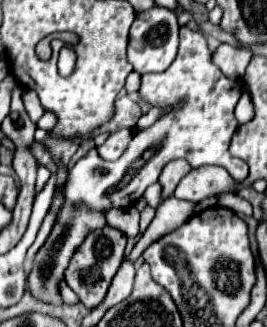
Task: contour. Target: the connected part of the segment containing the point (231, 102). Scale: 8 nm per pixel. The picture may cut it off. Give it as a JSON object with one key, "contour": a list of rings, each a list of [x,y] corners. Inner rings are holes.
{"contour":[[[186,26],[180,28],[180,48],[178,48],[178,56],[176,60],[158,74],[144,74],[142,76],[142,88],[140,88],[140,96],[150,102],[152,106],[170,106],[174,102],[178,102],[180,98],[186,98],[186,104],[170,114],[166,114],[164,118],[160,118],[156,124],[152,124],[146,130],[138,130],[134,134],[134,138],[130,140],[130,146],[126,150],[126,154],[116,160],[116,162],[106,162],[98,156],[96,148],[92,148],[84,158],[80,158],[74,168],[68,174],[68,180],[64,184],[64,202],[58,210],[54,228],[50,232],[50,236],[46,238],[44,246],[38,250],[36,258],[34,258],[34,266],[28,274],[28,290],[36,300],[42,302],[52,302],[54,306],[62,306],[64,300],[60,296],[60,284],[64,282],[64,270],[68,268],[72,256],[76,254],[76,250],[82,246],[82,242],[86,240],[86,236],[94,230],[100,230],[104,226],[108,226],[106,222],[106,212],[112,208],[130,208],[130,204],[134,204],[138,200],[138,196],[144,194],[144,190],[154,184],[164,168],[166,162],[176,160],[176,158],[184,158],[190,162],[192,168],[204,166],[204,164],[214,164],[214,166],[224,166],[236,180],[244,180],[248,176],[248,164],[240,158],[232,158],[228,152],[228,144],[230,138],[238,128],[238,122],[234,115],[234,106],[242,94],[242,84],[234,82],[230,78],[226,78],[218,66],[214,66],[210,62],[212,52],[206,48],[206,38],[200,32],[192,32],[186,30]]]}

